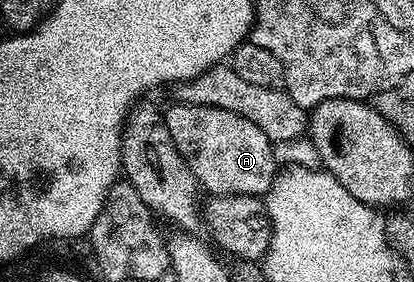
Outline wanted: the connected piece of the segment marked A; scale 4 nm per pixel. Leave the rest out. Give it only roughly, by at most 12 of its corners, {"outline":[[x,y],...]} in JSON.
{"outline":[[174,102],[167,133],[202,188],[264,196],[273,140],[239,113]]}

